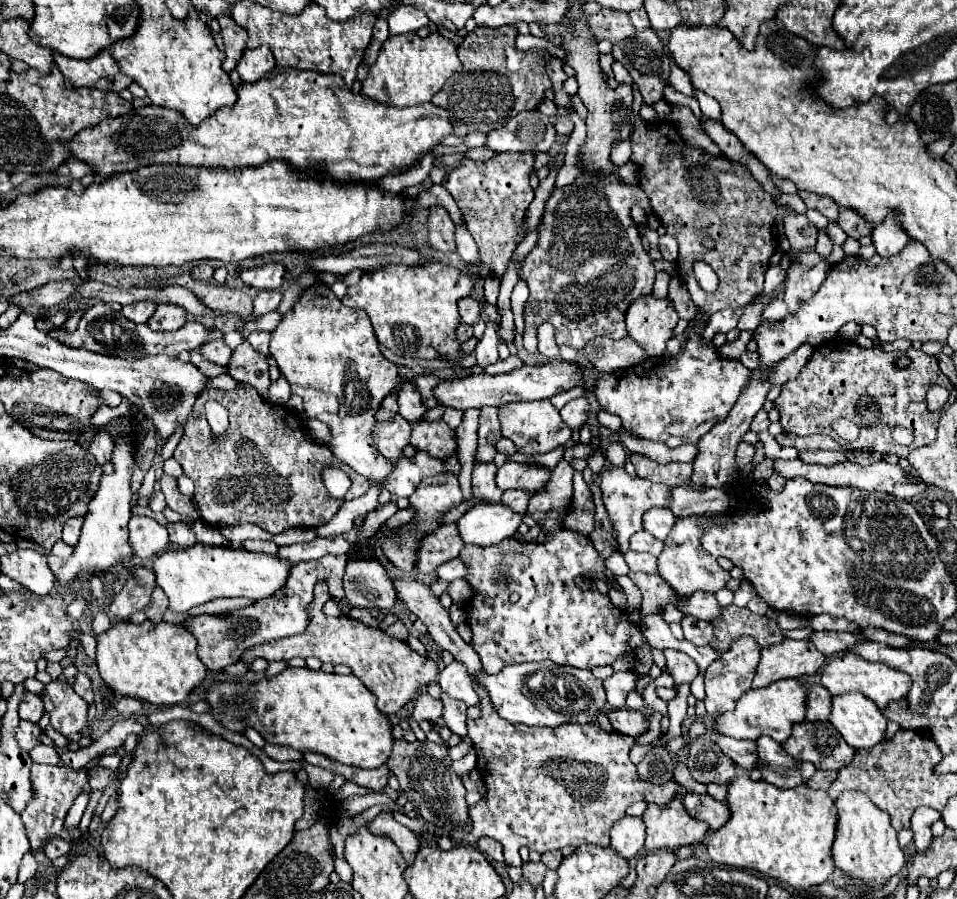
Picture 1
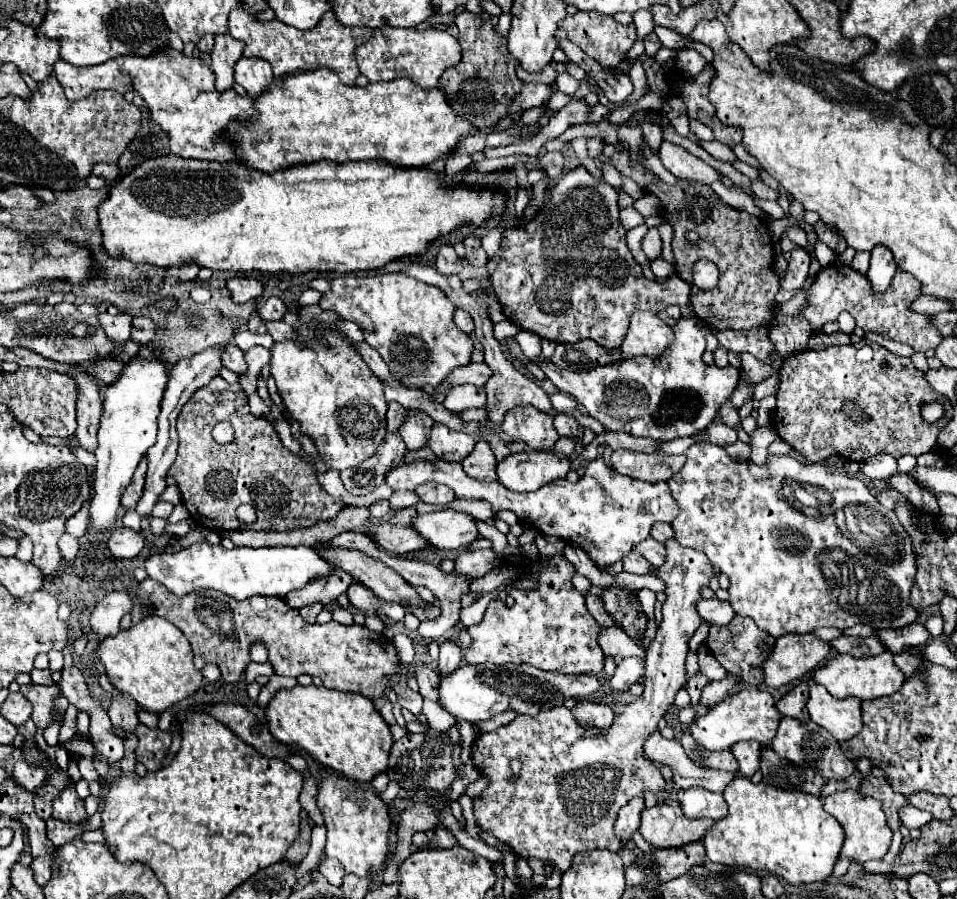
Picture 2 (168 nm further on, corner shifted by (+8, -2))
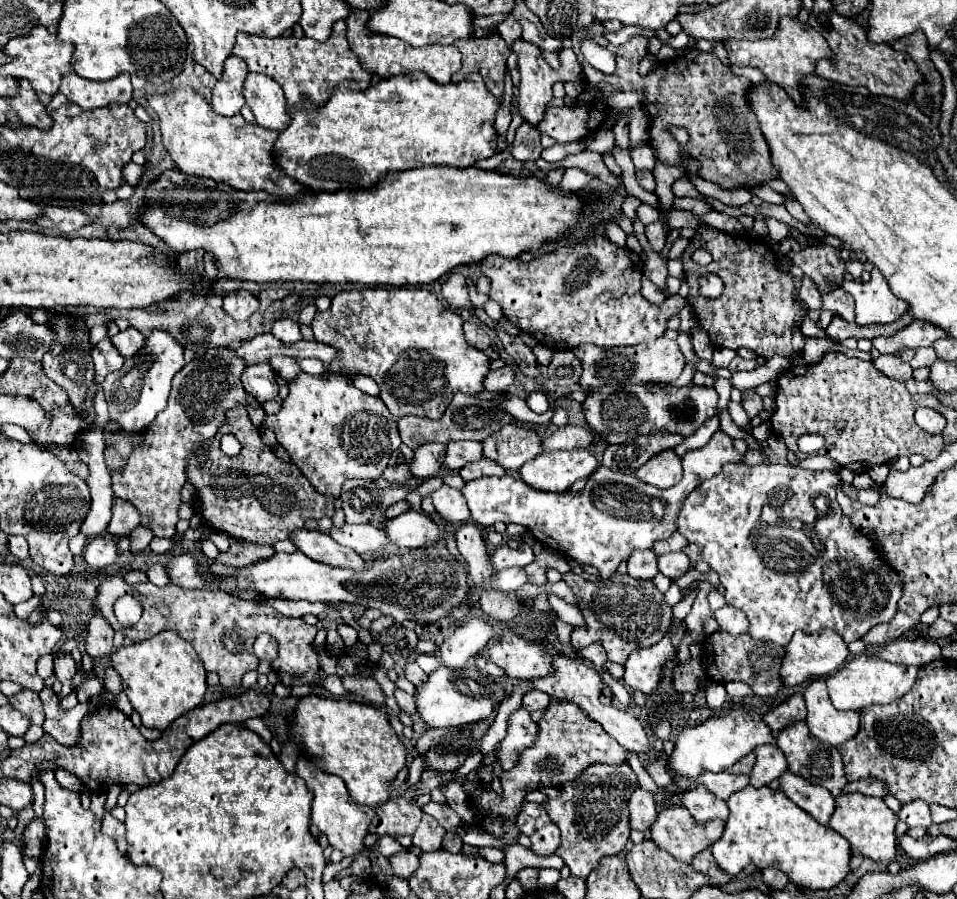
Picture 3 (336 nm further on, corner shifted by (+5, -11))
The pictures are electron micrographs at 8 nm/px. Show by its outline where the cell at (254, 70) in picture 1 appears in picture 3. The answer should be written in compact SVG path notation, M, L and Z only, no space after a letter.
M249 73L245 79L243 95L255 115L255 121L261 127L281 131L281 129L285 129L285 125L289 125L285 97L283 97L277 81L273 81L271 77L265 77L259 73Z

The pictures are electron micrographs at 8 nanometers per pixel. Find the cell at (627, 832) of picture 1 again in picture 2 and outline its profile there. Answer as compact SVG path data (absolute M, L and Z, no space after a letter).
M636 796L636 800L630 800L630 804L626 804L620 812L618 812L618 820L616 820L616 836L622 842L628 842L632 838L632 832L638 830L640 826L640 814L644 810L644 798Z

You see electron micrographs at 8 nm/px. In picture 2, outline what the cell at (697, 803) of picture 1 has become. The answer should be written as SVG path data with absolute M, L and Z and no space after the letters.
M688 788L688 790L678 790L678 802L682 806L682 812L686 818L712 818L720 820L726 816L728 806L722 798L722 794L714 794L704 788Z

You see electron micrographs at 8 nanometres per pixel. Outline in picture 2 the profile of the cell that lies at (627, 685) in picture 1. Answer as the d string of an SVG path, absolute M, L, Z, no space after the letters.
M624 658L616 666L614 676L610 678L610 688L626 692L642 676L644 676L644 660L640 660L640 658Z

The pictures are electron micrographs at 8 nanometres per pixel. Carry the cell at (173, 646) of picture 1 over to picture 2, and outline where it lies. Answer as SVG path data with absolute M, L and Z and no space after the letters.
M146 616L134 628L104 638L96 654L106 666L114 688L130 694L146 712L152 714L168 710L202 686L202 674L194 668L192 648L184 632L158 616Z

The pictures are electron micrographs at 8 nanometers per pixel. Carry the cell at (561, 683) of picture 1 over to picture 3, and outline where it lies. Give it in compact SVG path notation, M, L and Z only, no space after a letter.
M469 659L465 669L451 671L447 667L439 667L429 675L429 681L417 689L415 703L417 703L417 713L429 727L461 727L467 723L479 723L487 719L493 709L507 701L511 697L511 687L507 683L507 677L495 679L481 669L477 669L475 659Z

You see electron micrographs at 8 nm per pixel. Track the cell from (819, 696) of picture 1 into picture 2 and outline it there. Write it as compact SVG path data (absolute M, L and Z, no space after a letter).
M800 682L784 698L780 698L776 702L776 706L778 706L780 716L790 716L790 718L796 718L800 722L808 722L810 716L806 710L806 700L808 700L808 684Z

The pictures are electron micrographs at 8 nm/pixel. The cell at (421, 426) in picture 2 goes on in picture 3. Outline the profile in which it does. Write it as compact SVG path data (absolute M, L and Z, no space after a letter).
M423 443L417 449L413 449L413 461L409 465L411 473L415 477L435 477L441 471L445 459L445 445L437 443Z

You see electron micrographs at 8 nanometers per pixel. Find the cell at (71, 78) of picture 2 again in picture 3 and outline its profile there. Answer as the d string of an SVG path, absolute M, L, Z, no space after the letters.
M67 73L59 91L81 109L95 109L111 103L129 103L133 97L129 73L117 75L113 81L89 81L77 73Z

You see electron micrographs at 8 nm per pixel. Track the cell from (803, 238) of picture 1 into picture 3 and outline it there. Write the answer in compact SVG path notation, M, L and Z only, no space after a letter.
M803 277L803 287L799 297L807 303L809 309L821 309L821 293L817 291L817 285L813 285L809 277Z

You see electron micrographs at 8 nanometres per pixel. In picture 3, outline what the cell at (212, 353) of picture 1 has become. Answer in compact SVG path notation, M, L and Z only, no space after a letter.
M269 363L249 365L241 375L241 383L243 383L243 389L251 393L259 403L275 399L279 393L279 387L275 383L275 373Z

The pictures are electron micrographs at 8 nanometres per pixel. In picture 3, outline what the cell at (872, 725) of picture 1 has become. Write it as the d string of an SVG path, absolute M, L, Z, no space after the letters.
M815 679L813 683L809 683L803 697L807 703L807 727L819 741L841 745L857 735L859 711L835 709L829 701L823 679Z

